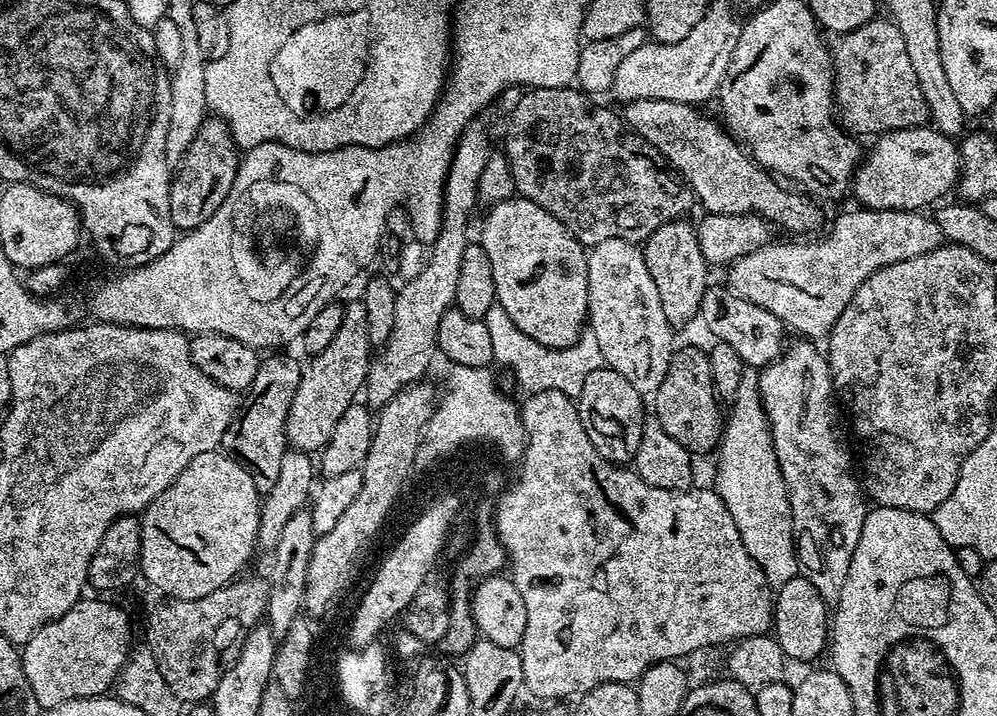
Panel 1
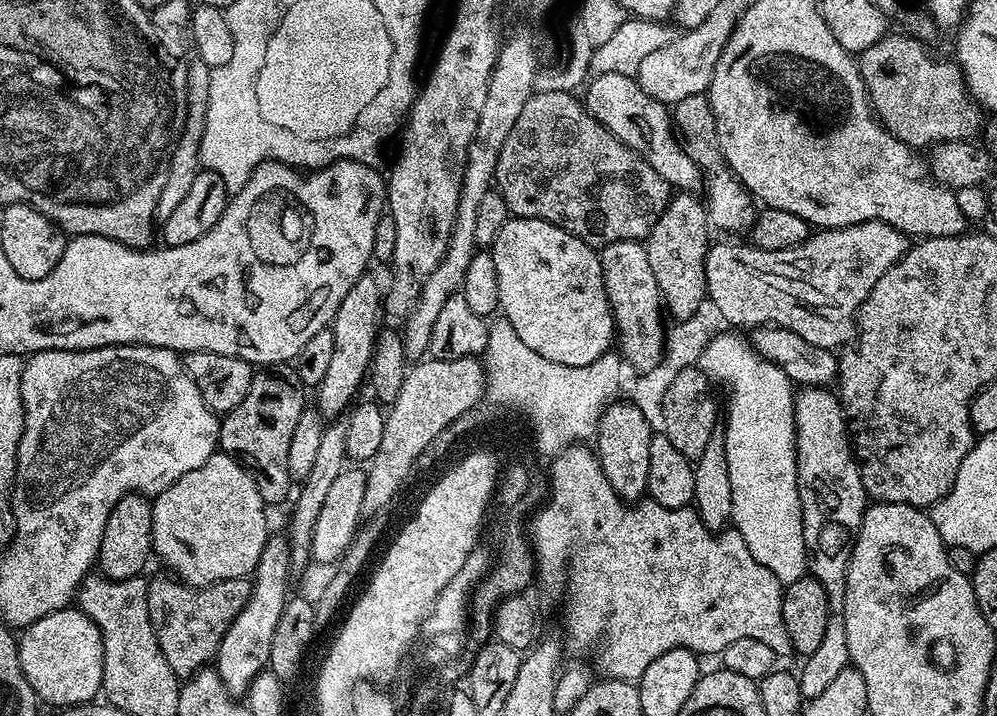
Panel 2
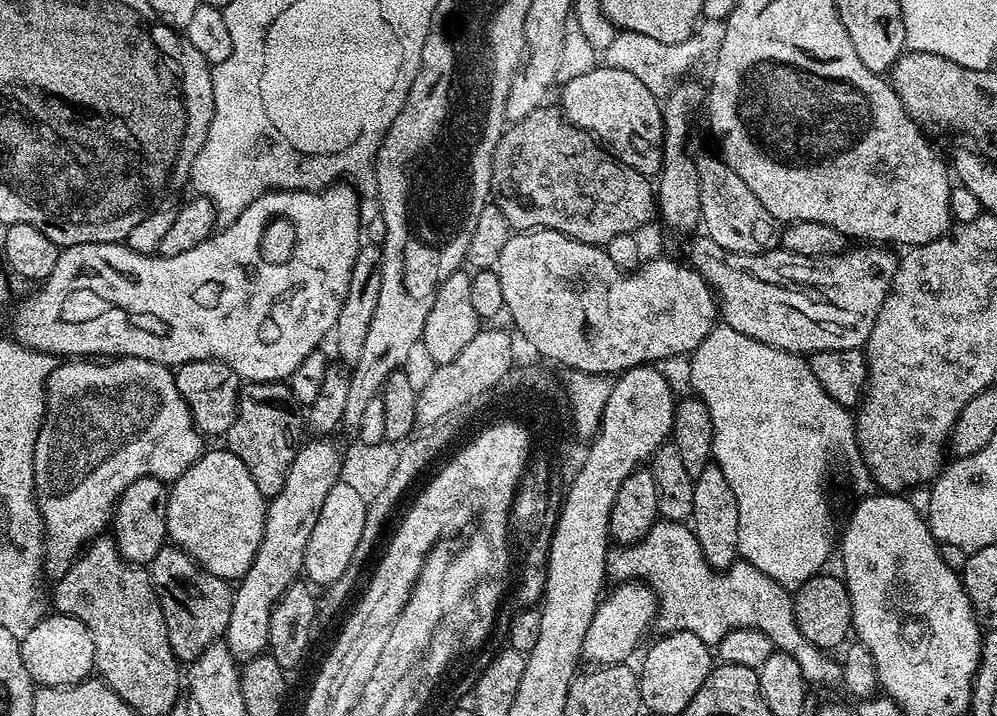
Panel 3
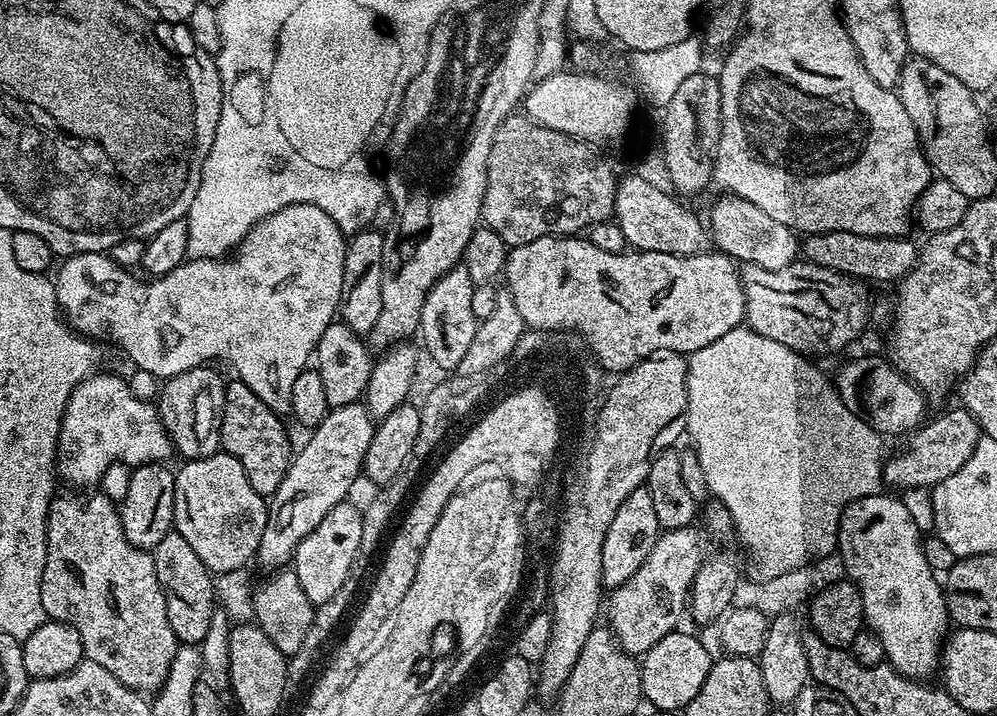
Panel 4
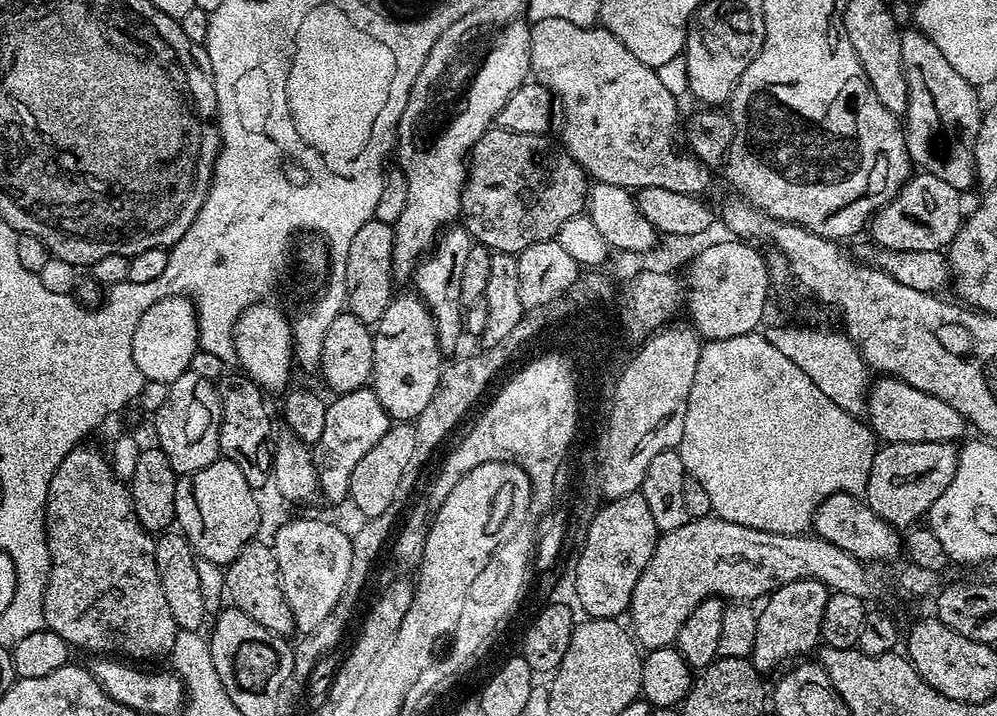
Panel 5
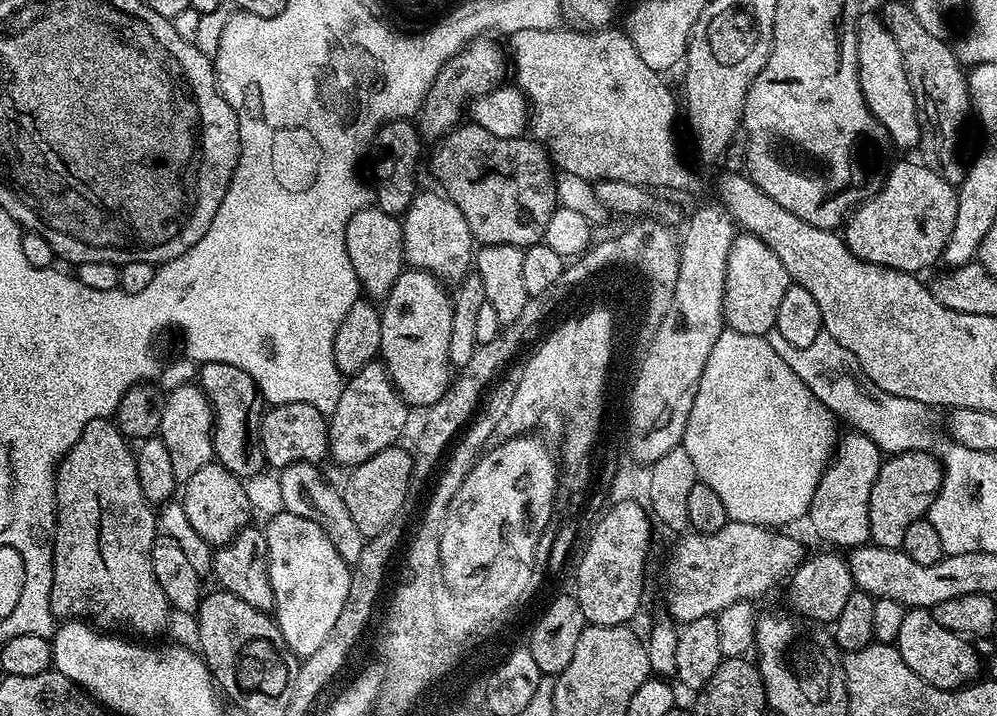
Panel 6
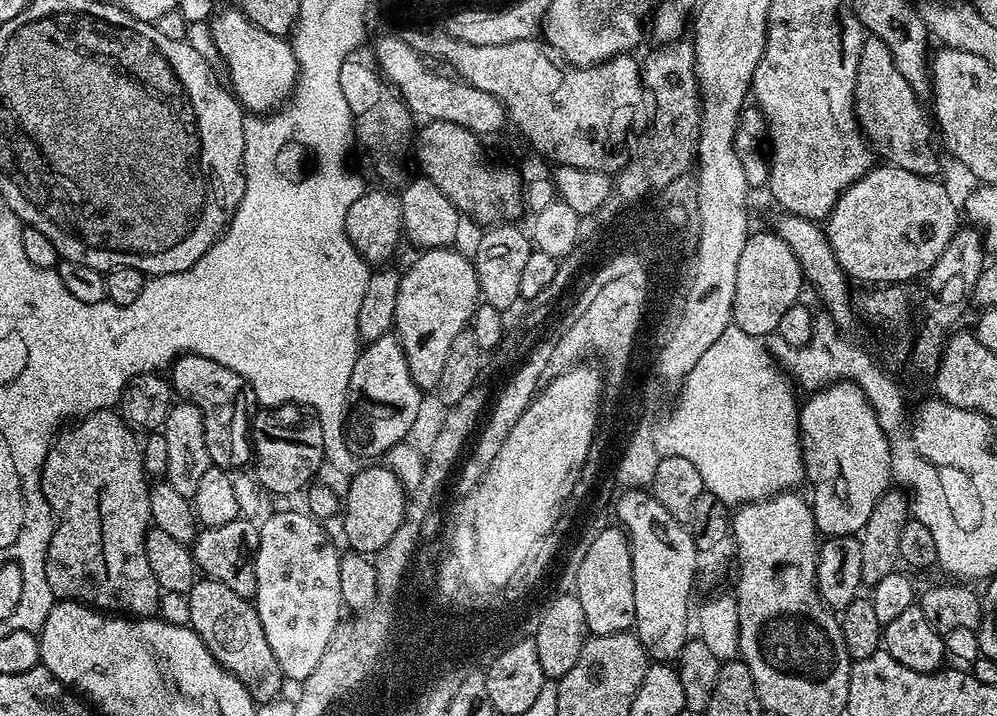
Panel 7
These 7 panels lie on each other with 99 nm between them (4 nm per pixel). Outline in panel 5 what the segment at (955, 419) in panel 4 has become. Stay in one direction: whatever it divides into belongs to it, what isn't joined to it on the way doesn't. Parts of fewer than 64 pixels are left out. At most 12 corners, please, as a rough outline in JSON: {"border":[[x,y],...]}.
{"border":[[885,443],[866,503],[907,530],[958,470],[955,443]]}

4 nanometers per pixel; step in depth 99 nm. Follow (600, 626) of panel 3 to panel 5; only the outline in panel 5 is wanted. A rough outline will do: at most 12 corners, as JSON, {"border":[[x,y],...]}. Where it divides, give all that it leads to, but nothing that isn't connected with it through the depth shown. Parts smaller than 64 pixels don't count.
{"border":[[689,519],[661,533],[631,596],[643,649],[708,597],[796,580],[876,597],[883,576],[815,534]]}

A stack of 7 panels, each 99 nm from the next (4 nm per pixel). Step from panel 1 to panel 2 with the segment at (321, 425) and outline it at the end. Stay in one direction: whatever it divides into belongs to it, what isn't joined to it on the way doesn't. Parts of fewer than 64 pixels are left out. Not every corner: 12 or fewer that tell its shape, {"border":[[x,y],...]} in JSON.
{"border":[[371,274],[350,286],[330,325],[334,355],[314,388],[321,417],[349,411],[370,372],[382,317]]}

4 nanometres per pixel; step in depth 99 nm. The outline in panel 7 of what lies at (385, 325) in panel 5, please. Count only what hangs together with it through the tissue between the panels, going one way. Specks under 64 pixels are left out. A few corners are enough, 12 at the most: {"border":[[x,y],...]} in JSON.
{"border":[[429,248],[400,277],[394,334],[435,390],[481,303],[476,268]]}

